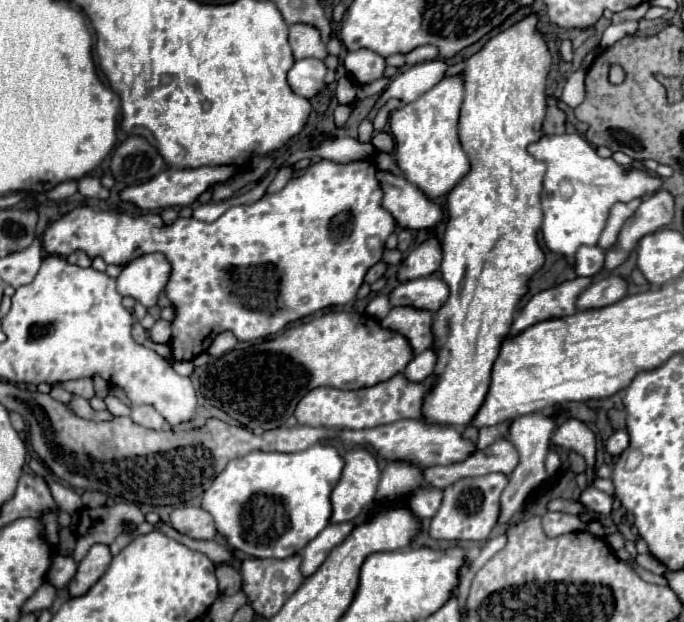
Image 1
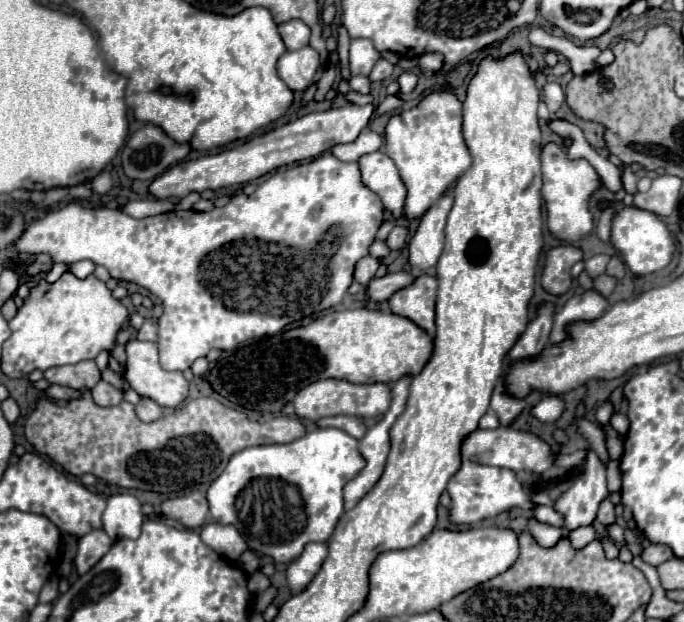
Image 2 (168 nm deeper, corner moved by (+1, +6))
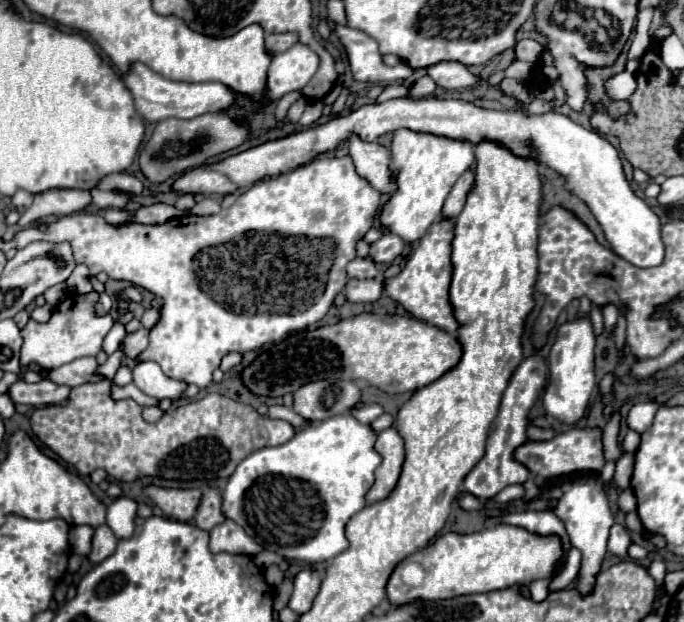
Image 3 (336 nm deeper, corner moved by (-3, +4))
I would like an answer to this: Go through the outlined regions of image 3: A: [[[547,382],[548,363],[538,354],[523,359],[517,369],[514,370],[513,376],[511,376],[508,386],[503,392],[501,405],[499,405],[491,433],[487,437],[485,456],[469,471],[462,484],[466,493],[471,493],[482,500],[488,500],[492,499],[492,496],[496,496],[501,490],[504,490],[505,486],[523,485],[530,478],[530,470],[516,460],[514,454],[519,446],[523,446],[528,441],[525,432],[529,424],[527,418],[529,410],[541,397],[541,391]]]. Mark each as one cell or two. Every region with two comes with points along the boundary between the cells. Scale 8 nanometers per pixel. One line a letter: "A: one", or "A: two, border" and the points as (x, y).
A: one

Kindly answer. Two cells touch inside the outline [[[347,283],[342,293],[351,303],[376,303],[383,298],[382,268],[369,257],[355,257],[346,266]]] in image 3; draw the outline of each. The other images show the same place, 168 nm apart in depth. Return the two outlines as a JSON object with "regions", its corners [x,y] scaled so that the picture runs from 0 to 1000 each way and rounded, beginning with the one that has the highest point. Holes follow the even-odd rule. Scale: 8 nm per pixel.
{"regions":[[[[519,413],[506,428],[507,445],[522,449],[545,449],[558,444],[558,431],[551,423],[539,418],[539,413]]],[[[560,445],[545,449],[509,447],[500,471],[513,487],[550,487],[560,479]]]]}

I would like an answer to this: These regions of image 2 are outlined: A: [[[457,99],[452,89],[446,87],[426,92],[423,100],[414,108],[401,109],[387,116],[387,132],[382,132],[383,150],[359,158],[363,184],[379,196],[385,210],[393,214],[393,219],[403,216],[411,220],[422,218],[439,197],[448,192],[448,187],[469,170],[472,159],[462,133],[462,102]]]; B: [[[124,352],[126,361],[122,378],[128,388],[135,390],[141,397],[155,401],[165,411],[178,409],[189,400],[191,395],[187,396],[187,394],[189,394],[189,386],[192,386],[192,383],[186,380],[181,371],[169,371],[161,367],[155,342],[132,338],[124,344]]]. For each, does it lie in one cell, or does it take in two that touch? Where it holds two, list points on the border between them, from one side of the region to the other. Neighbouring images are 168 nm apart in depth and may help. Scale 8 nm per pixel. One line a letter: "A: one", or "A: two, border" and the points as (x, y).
A: two, border (383, 150), (394, 163), (406, 188), (403, 206), (404, 215)
B: one

